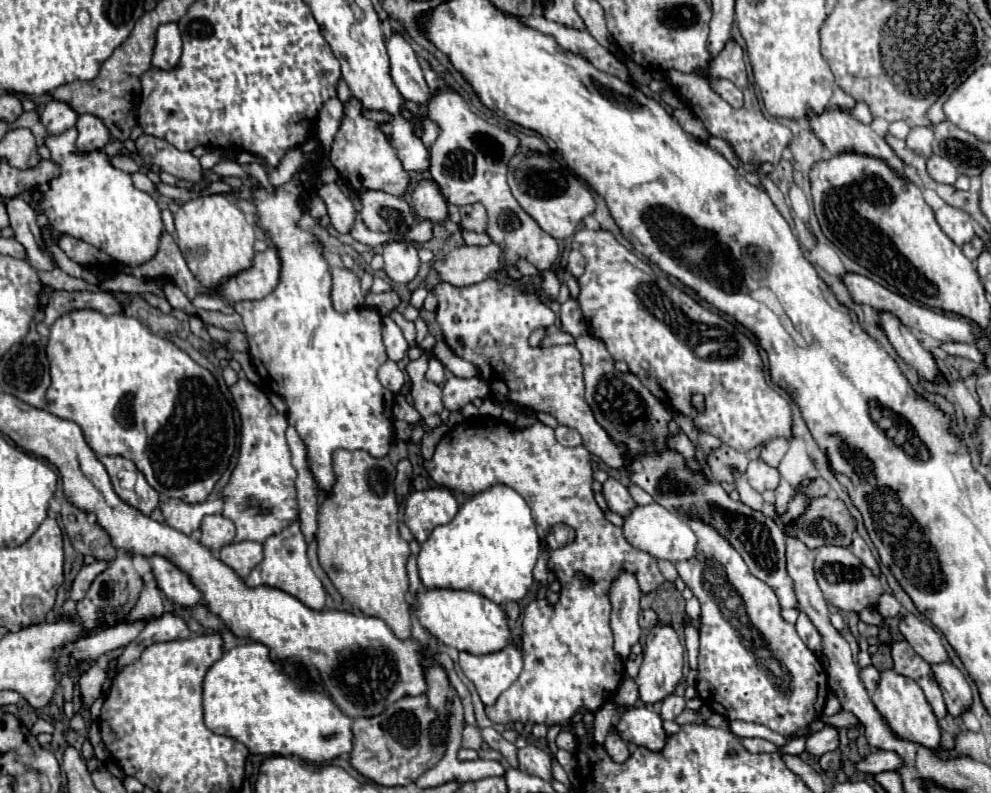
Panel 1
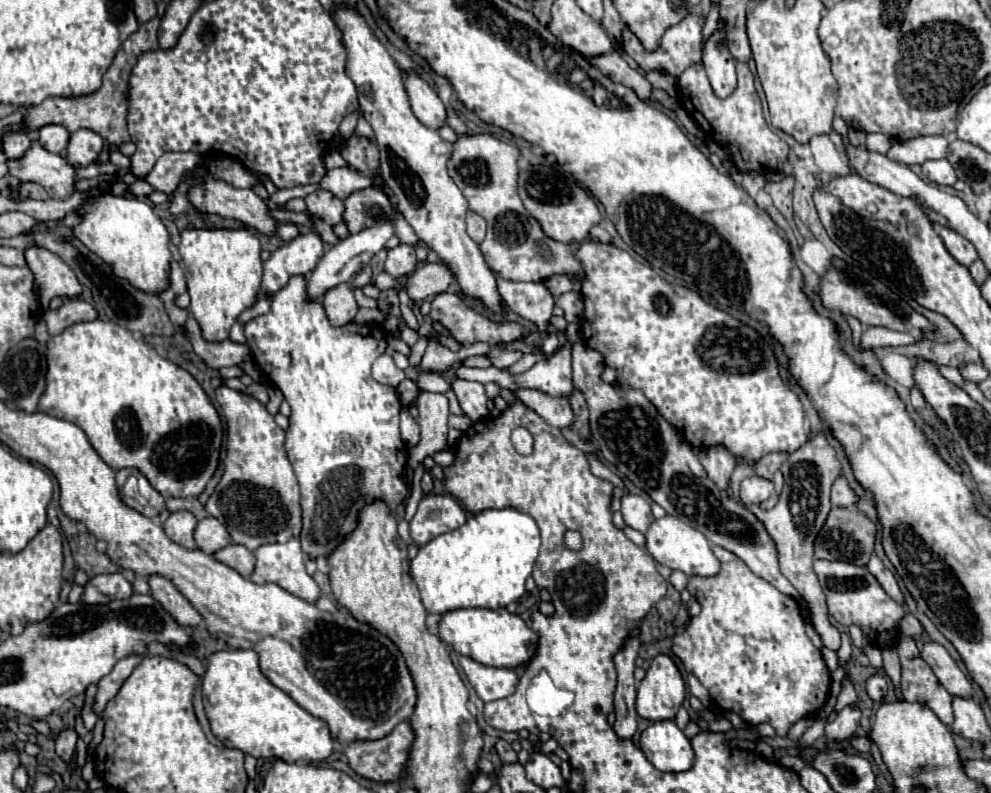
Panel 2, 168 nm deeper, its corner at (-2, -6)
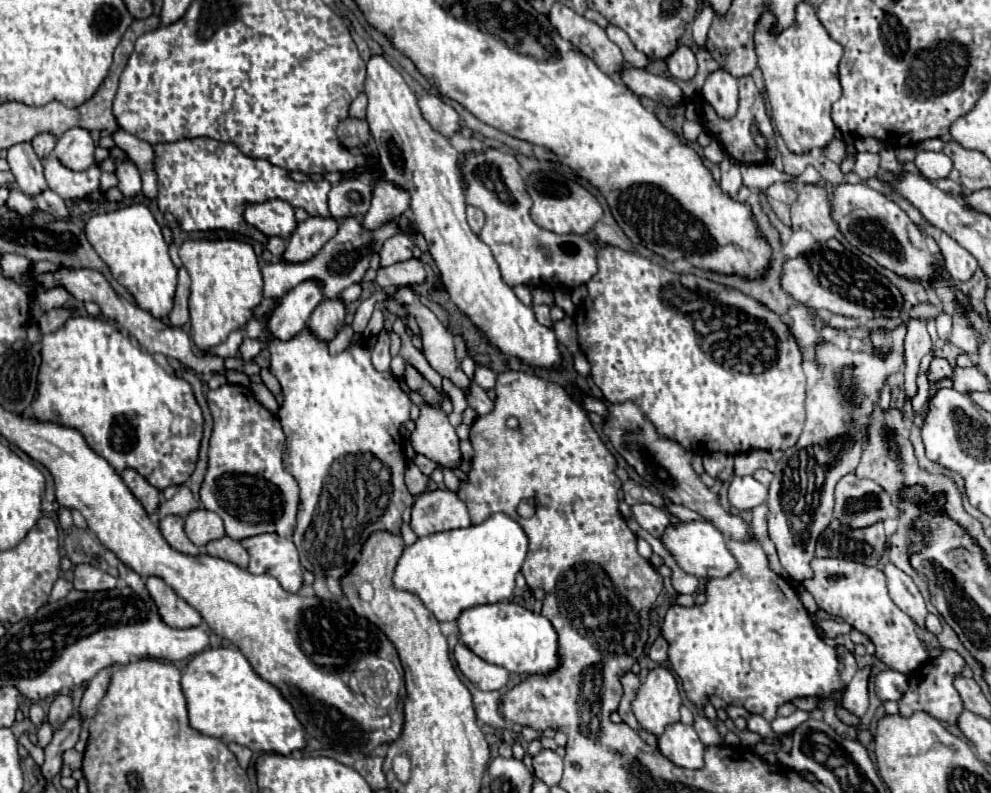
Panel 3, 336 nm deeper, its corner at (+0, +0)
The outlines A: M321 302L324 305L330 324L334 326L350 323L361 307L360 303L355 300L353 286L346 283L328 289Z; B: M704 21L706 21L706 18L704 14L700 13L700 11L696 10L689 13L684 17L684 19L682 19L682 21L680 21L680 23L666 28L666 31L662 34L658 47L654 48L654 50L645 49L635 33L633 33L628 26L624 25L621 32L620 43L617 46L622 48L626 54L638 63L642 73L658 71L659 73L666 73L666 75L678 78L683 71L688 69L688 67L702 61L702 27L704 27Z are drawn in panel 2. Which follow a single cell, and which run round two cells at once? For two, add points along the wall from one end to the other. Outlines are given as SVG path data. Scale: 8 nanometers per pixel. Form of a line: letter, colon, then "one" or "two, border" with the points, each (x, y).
A: one
B: one

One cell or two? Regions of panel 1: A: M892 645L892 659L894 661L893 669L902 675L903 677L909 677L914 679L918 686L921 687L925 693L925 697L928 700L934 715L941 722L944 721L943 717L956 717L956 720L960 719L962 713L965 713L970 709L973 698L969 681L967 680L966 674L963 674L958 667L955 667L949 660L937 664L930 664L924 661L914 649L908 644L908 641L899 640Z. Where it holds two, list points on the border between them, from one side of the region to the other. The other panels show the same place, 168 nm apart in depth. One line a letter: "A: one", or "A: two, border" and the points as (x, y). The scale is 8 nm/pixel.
A: two, border (931, 664), (931, 671), (941, 690), (948, 716)

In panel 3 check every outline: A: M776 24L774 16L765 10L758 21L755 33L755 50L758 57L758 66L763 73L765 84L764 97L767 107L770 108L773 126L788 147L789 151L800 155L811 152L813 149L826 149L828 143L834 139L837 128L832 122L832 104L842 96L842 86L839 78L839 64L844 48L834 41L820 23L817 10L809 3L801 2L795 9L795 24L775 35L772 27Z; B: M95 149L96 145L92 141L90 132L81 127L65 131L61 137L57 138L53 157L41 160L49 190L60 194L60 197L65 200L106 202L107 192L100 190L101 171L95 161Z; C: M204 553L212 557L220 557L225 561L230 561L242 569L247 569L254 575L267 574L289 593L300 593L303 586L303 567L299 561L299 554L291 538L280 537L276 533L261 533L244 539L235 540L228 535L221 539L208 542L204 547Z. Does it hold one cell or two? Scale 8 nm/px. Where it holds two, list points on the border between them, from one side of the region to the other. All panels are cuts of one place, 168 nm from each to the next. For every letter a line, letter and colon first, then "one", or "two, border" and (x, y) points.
A: one
B: two, border (53, 156), (68, 168), (76, 171), (86, 170), (95, 161)
C: two, border (239, 540), (239, 544), (248, 554), (247, 568)

